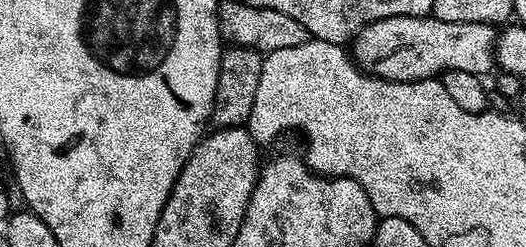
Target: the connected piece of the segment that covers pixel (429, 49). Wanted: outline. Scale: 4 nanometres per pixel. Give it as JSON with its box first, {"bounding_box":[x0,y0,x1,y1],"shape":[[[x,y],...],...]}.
{"bounding_box":[350,16,498,82],"shape":[[[399,16],[368,24],[356,33],[350,55],[369,76],[394,82],[418,82],[439,77],[450,70],[462,70],[481,78],[493,70],[498,32],[482,22],[442,22],[435,16]]]}

